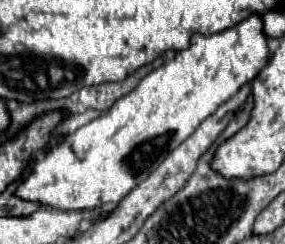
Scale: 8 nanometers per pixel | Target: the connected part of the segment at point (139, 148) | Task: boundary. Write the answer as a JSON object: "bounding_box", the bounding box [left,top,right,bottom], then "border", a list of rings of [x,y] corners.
{"bounding_box":[17,16,269,210],"border":[[[249,16],[237,26],[231,26],[213,36],[195,34],[191,38],[191,48],[177,52],[169,64],[163,64],[147,74],[139,86],[127,96],[119,98],[105,116],[81,126],[73,134],[67,134],[59,144],[37,156],[33,170],[27,174],[27,180],[19,184],[17,196],[59,210],[91,210],[105,202],[123,200],[141,180],[149,176],[149,172],[153,172],[167,158],[171,150],[189,138],[207,116],[211,116],[223,102],[235,96],[243,84],[251,82],[267,64],[267,58],[269,48],[259,16]]]}

